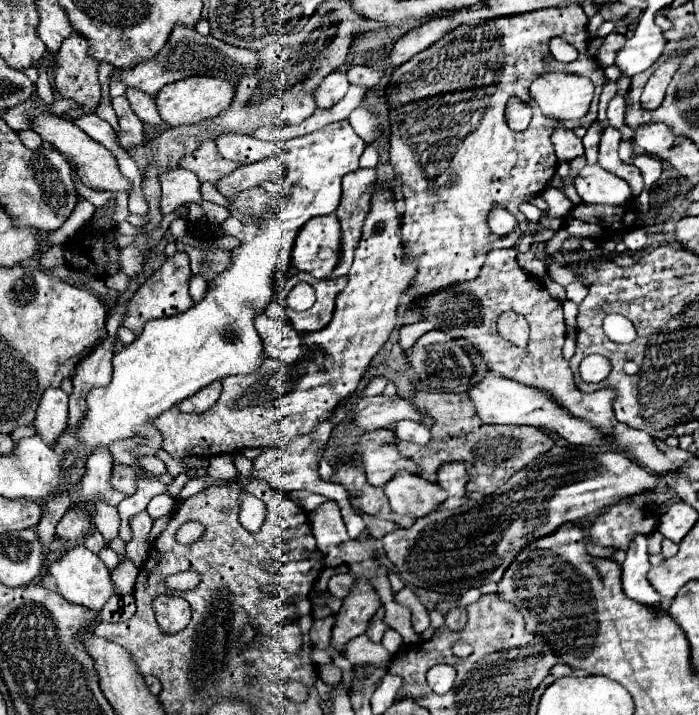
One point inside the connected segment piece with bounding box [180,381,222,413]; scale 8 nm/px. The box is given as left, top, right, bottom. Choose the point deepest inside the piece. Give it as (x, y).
(205, 398)

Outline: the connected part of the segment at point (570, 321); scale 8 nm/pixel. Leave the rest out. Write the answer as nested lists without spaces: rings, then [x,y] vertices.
[[[564,299],[562,301],[562,307],[564,307],[564,317],[566,317],[566,325],[568,327],[574,327],[576,325],[576,303],[570,301],[570,299]]]

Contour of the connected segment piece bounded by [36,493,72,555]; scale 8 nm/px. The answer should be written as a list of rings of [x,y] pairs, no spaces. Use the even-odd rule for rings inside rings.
[[[60,493],[56,497],[52,497],[46,507],[44,507],[44,515],[40,519],[40,523],[36,525],[38,529],[38,537],[44,543],[44,553],[48,555],[48,547],[54,541],[54,529],[58,525],[58,521],[62,519],[62,515],[68,511],[72,503],[72,495],[70,493]]]

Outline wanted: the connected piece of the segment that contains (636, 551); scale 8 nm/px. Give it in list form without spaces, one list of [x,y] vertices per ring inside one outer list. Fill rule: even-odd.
[[[646,535],[632,537],[632,545],[628,547],[626,553],[628,553],[626,561],[622,563],[624,593],[642,605],[660,607],[662,597],[660,597],[660,593],[656,593],[656,589],[652,589],[650,581],[646,579],[648,569],[650,569],[650,561],[648,561],[648,553],[646,553]]]

